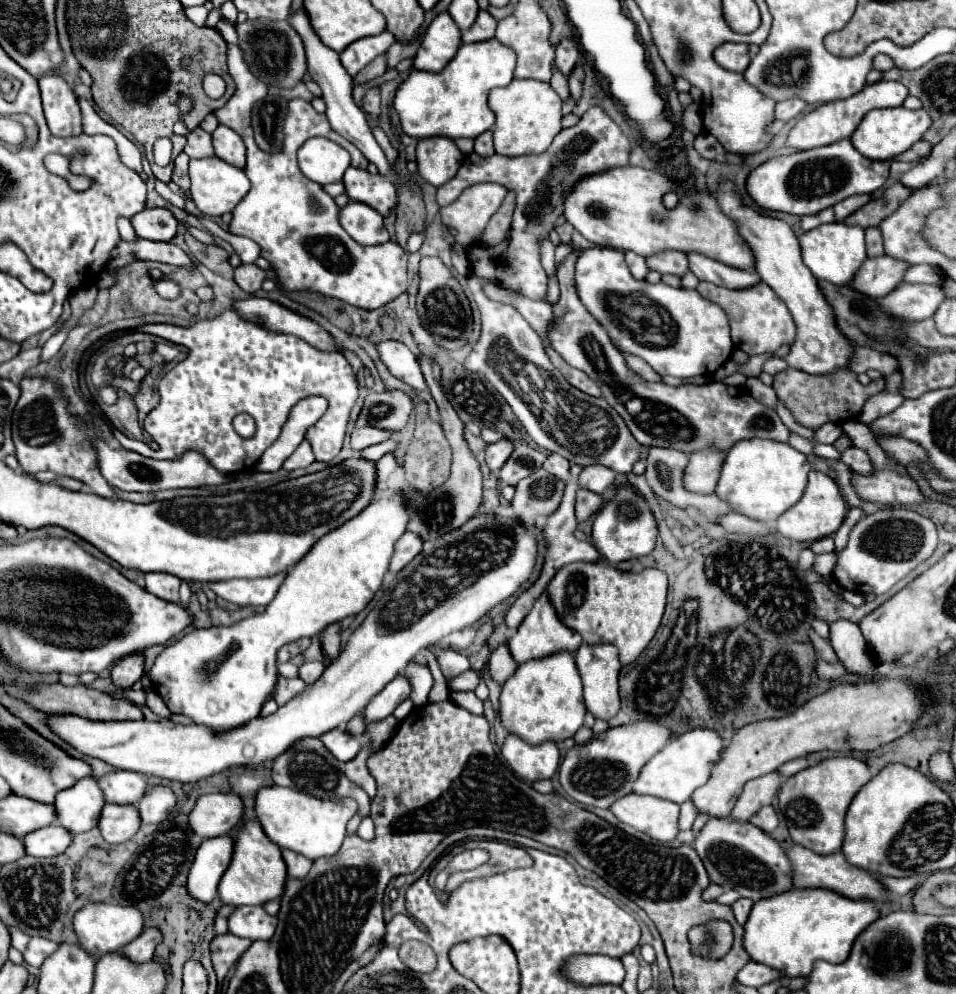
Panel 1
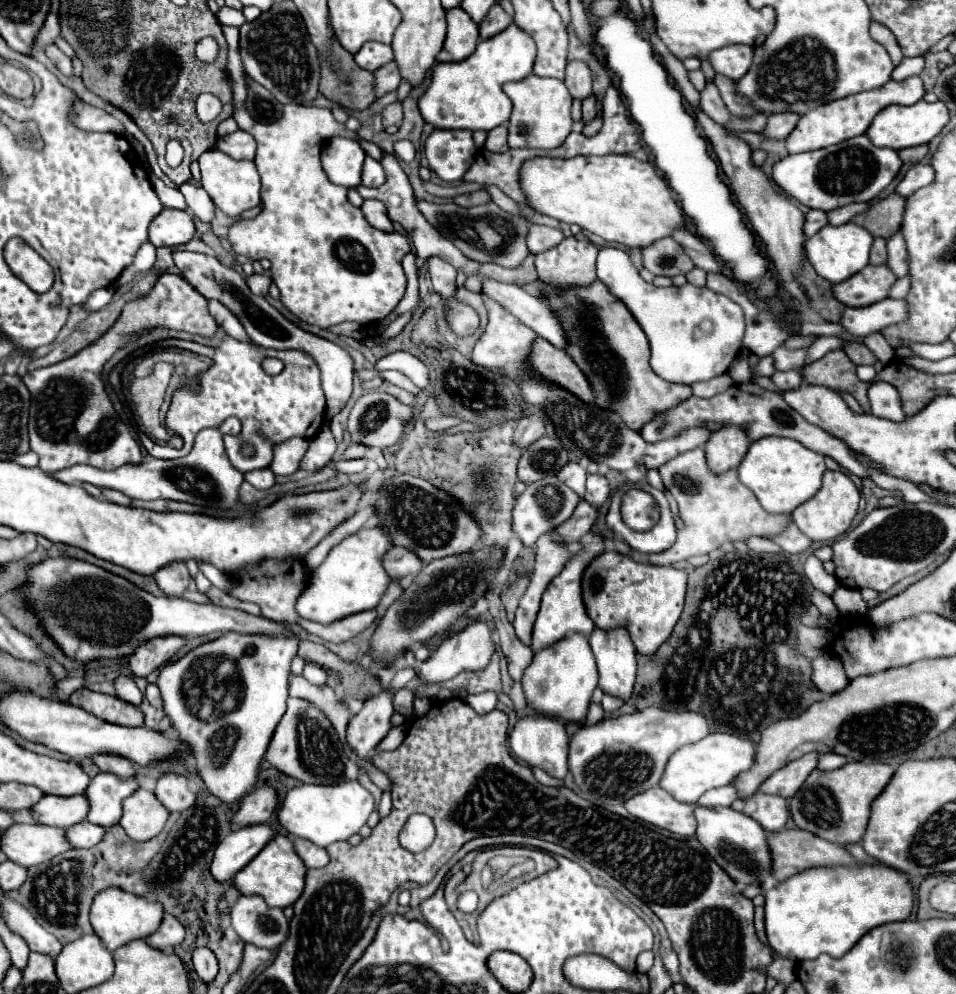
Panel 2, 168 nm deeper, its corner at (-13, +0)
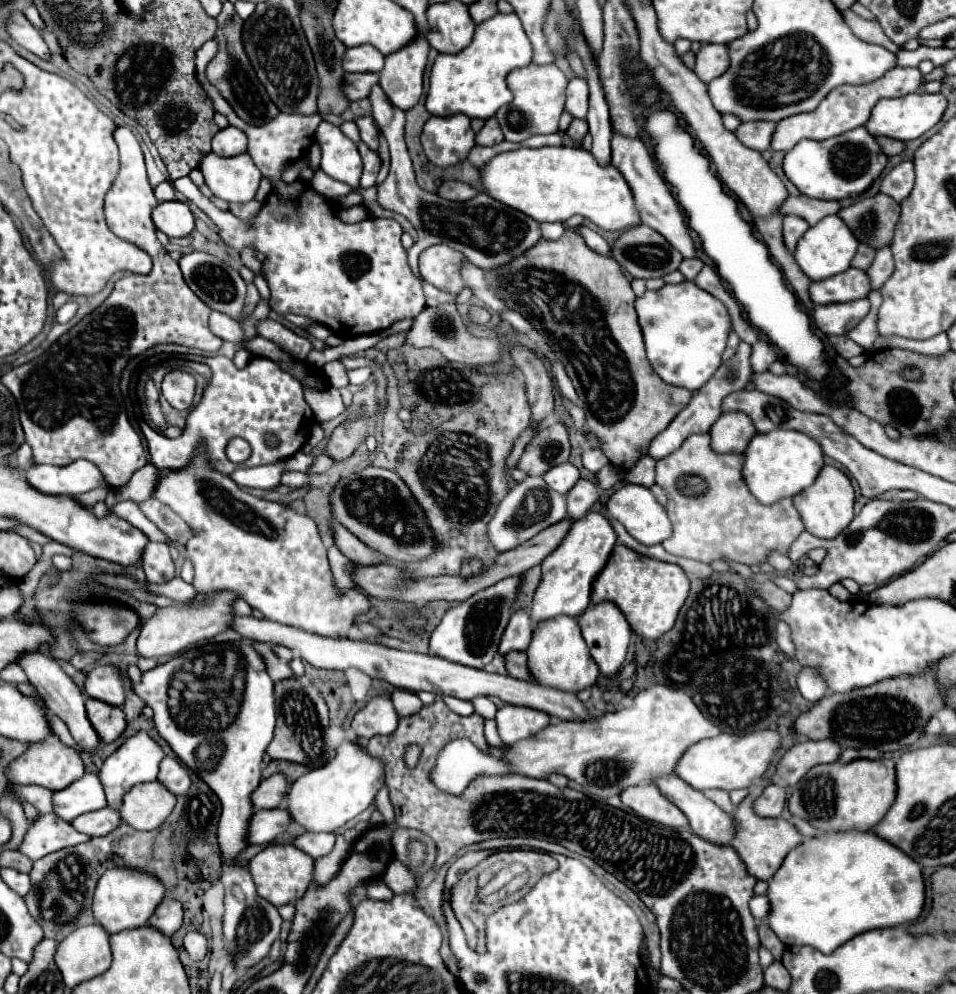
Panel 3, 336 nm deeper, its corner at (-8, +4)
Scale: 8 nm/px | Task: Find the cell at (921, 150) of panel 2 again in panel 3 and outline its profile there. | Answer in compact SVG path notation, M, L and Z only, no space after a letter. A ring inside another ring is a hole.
M877 138L877 142L881 144L881 148L883 148L883 152L885 152L887 156L897 156L897 154L901 154L901 152L905 150L905 144L899 142L899 140L891 140L891 138Z

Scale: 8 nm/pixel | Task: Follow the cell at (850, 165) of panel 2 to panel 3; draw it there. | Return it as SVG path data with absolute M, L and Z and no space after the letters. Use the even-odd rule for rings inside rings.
M855 128L847 134L817 142L817 140L801 140L793 150L789 150L783 158L783 172L787 180L791 180L801 194L817 200L843 200L843 198L859 198L875 178L883 172L887 164L887 156L883 154L877 140L865 130Z

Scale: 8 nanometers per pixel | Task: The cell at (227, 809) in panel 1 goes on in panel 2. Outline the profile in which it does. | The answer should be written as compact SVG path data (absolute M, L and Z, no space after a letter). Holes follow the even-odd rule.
M258 786L240 802L240 808L234 814L232 822L238 824L238 826L270 822L276 808L278 808L278 792L276 792L276 788Z

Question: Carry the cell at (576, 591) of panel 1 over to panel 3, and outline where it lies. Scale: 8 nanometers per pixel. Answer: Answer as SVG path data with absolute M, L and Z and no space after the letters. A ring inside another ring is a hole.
M615 544L607 566L599 572L591 588L591 604L613 602L627 618L631 630L645 638L657 640L675 624L677 612L689 594L689 578L677 564L641 556L623 544Z

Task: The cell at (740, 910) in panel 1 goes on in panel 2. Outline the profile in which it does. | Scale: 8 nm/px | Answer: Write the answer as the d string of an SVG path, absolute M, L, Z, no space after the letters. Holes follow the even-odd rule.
M758 906L758 908L756 908L754 926L756 926L756 934L758 934L758 938L768 946L768 940L766 940L766 934L764 934L764 908L762 908L762 906Z

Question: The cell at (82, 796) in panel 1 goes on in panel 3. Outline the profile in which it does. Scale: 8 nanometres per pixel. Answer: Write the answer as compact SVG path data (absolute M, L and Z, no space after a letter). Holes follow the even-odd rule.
M145 732L135 734L133 738L129 738L117 752L113 752L101 766L99 770L99 780L103 784L103 790L107 794L107 806L109 808L119 808L123 796L129 792L129 788L137 786L137 784L145 784L145 782L153 782L157 780L157 772L159 772L159 762L163 760L163 750L155 744L155 740L151 740Z

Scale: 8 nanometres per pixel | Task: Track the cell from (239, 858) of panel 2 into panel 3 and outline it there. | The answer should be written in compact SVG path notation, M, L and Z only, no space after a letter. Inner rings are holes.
M275 808L275 810L259 810L251 816L249 828L247 828L247 844L249 846L261 846L271 844L291 822L291 816L287 810Z

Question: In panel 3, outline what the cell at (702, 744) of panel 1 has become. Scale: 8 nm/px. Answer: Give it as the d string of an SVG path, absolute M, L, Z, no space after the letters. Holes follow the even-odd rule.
M773 730L751 732L745 736L719 734L711 740L699 740L691 744L691 748L687 748L687 752L679 758L679 764L673 772L695 790L721 788L729 792L735 788L747 788L751 780L761 778L763 772L769 768L769 760L773 752L779 748L779 744L781 736Z

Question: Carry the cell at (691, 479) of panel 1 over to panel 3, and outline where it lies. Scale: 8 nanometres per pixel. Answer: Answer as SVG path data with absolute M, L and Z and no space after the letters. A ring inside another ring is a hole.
M731 412L721 414L717 422L711 426L711 448L719 454L741 454L749 440L755 436L755 428L747 414Z

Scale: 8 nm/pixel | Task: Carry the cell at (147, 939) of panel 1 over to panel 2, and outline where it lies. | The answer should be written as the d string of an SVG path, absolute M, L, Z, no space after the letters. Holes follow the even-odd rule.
M166 914L164 918L162 918L162 924L160 924L160 928L152 934L152 936L148 936L148 944L154 944L156 948L160 948L160 950L166 950L166 948L170 948L170 946L176 946L176 944L180 944L184 940L184 926L174 918L174 916L170 916L170 914Z

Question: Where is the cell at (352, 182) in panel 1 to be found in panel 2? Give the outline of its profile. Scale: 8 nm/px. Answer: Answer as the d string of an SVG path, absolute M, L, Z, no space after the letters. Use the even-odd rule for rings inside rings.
M366 156L366 162L364 162L364 170L362 170L362 184L364 186L380 186L384 182L384 170L380 166L378 160Z

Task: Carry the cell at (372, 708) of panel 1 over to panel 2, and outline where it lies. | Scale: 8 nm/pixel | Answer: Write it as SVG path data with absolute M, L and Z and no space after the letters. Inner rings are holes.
M484 620L472 622L466 628L462 628L460 632L446 636L440 642L440 646L432 652L432 656L420 664L422 680L424 680L424 684L434 684L434 682L446 682L460 672L484 670L490 664L490 658L494 652L496 652L496 642L494 642L494 634L492 634L490 626Z

